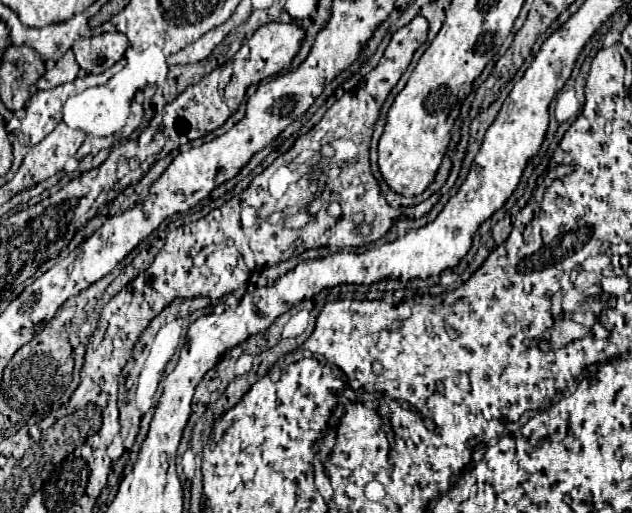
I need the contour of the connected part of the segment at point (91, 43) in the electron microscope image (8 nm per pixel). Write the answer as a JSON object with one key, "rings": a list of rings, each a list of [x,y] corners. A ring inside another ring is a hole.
{"rings":[[[101,33],[95,37],[77,39],[73,45],[73,53],[83,71],[103,73],[123,57],[127,47],[129,47],[129,39],[125,35]]]}

